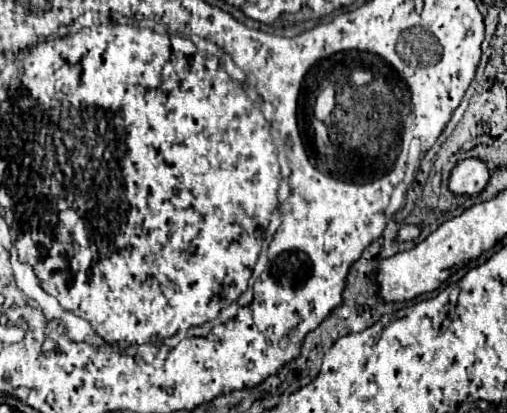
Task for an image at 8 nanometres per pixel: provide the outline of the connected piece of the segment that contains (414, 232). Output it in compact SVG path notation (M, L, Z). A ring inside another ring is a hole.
M404 224L398 232L398 240L406 242L406 240L416 240L420 236L420 226L416 224Z

